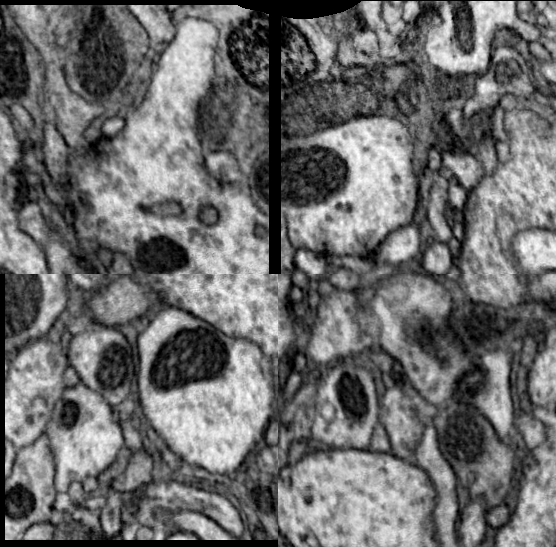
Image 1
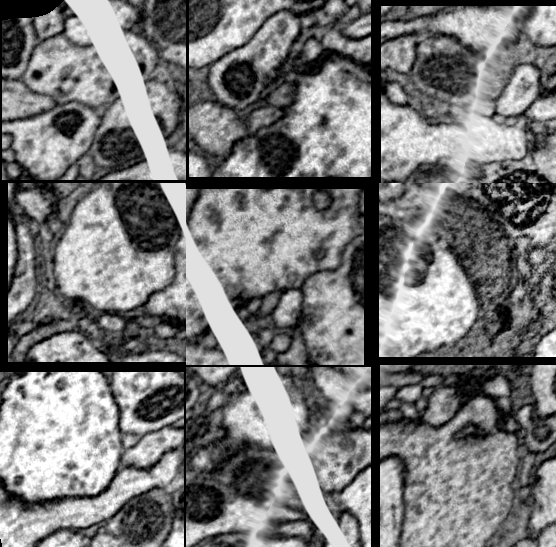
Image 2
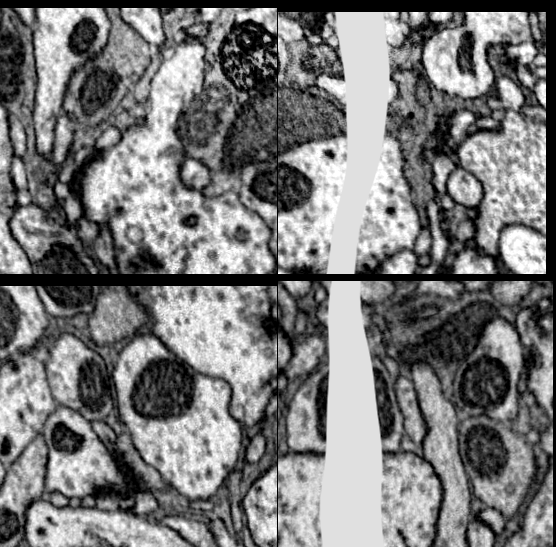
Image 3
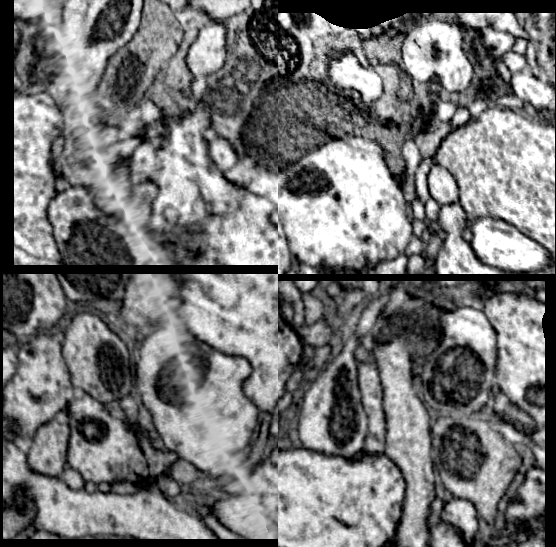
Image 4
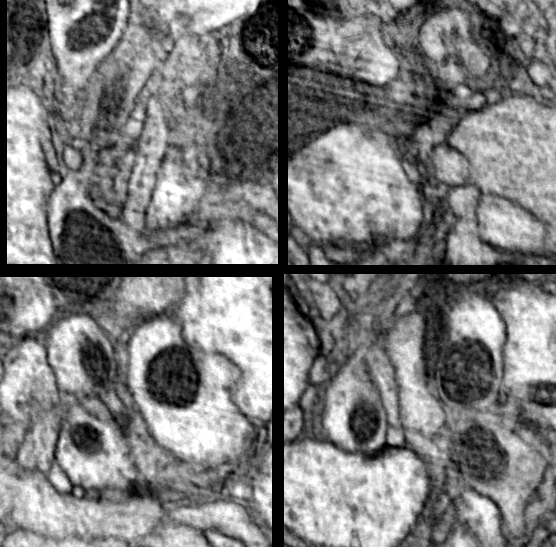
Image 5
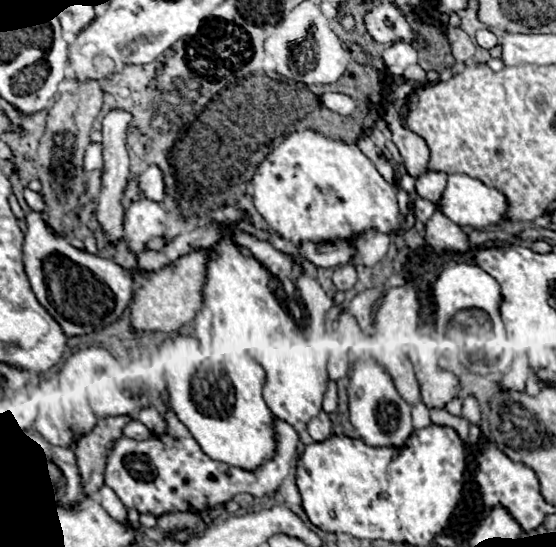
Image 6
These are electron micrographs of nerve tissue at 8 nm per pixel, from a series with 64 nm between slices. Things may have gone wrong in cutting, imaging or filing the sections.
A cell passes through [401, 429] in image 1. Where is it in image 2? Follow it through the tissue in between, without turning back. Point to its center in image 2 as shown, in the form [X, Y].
[150, 448]

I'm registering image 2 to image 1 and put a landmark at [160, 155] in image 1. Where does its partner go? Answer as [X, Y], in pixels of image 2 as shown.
[386, 141]

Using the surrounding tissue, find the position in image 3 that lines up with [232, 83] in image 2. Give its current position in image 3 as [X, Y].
[68, 292]

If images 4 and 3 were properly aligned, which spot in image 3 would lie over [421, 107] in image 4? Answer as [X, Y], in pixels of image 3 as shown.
[437, 111]

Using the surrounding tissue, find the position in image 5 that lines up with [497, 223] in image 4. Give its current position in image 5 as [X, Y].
[513, 206]

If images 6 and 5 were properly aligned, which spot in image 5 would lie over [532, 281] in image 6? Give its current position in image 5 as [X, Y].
[537, 322]

